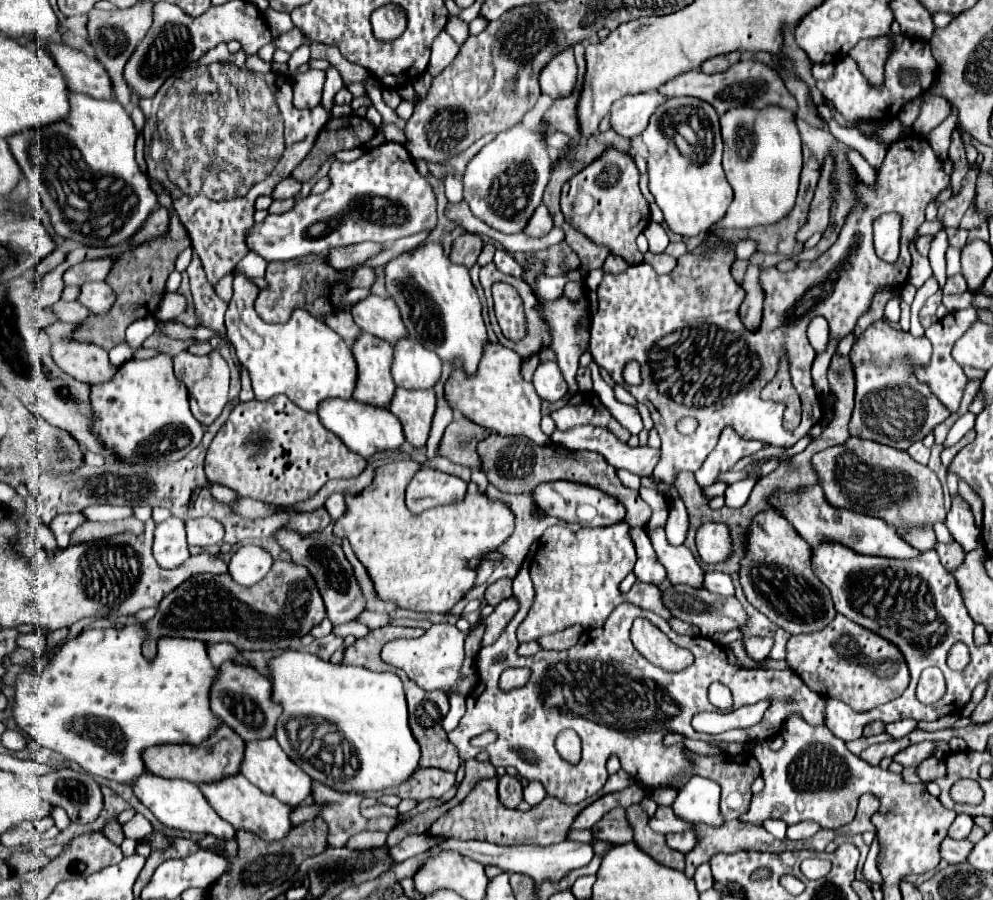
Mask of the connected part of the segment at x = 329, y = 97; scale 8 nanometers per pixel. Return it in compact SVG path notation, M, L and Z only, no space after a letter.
M334 66L330 70L326 70L326 81L324 83L321 104L328 110L328 118L332 118L332 106L334 106L334 96L336 92L344 86L342 77L338 70L334 70Z

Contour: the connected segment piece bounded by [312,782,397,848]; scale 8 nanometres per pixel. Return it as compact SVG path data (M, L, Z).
M312 782L314 804L322 806L318 818L328 824L328 846L346 846L346 842L360 832L390 832L397 825L397 817L381 817L376 826L372 820L362 818L360 804L362 794L344 794L330 790L322 782Z

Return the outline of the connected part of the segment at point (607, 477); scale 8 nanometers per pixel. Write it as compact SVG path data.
M494 432L486 440L478 442L476 452L480 456L480 464L482 464L480 468L486 474L488 482L502 492L530 494L542 482L570 480L570 482L578 482L578 484L598 488L606 494L614 494L626 506L626 520L628 520L630 526L642 528L648 522L648 518L652 516L650 506L640 498L640 494L636 490L626 488L618 480L616 470L600 454L568 452L568 450L562 450L562 446L554 446L554 444L538 446L536 442L532 442L524 436L500 436L500 434L494 434Z

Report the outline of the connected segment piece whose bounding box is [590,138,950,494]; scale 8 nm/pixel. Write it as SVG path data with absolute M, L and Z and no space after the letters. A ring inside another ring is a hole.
M924 140L894 142L878 170L876 188L858 184L860 204L848 216L836 244L826 254L814 262L800 262L796 270L786 274L780 274L776 268L762 272L760 282L766 292L764 318L754 332L738 316L744 290L730 276L730 264L736 260L736 254L730 242L718 236L706 238L706 250L702 254L680 256L676 268L666 276L656 274L646 262L634 264L620 274L604 274L598 286L598 310L592 314L590 352L596 364L606 368L616 384L624 386L650 411L662 438L662 456L654 468L660 494L672 488L678 472L696 472L702 466L726 426L746 440L794 446L822 418L810 378L816 352L806 338L806 326L814 316L824 316L830 324L830 334L844 338L854 330L858 316L870 308L876 288L906 282L910 270L908 240L916 236L916 228L926 220L926 206L950 186L950 174L942 166L940 158ZM886 212L900 212L904 216L900 258L894 264L882 262L872 246L872 224ZM784 352L790 358L792 384L800 388L804 408L802 424L794 432L786 430L776 414L770 416L770 408L760 400L760 390L776 374L776 362ZM632 360L640 364L644 376L638 386L630 386L622 378L624 366ZM684 416L698 420L698 428L690 436L682 436L676 430L678 420Z

